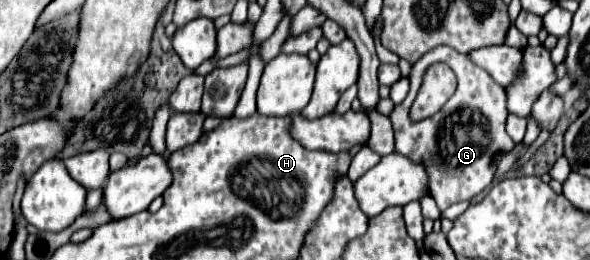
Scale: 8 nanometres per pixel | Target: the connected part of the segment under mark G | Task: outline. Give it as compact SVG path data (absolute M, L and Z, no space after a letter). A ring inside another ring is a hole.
M439 45L427 51L427 55L423 55L411 67L409 81L411 89L405 101L395 105L389 115L395 129L395 151L411 157L413 161L425 163L429 173L431 197L437 201L437 207L445 211L449 205L467 201L481 193L485 187L489 187L495 175L495 157L501 151L515 147L515 143L505 131L505 89L499 87L487 71L473 65L467 55L459 55L455 49L447 45ZM437 61L443 61L449 67L453 67L453 73L457 77L457 89L453 97L443 105L443 109L437 111L433 117L425 121L411 121L409 107L417 95L419 79L423 77L423 71Z

